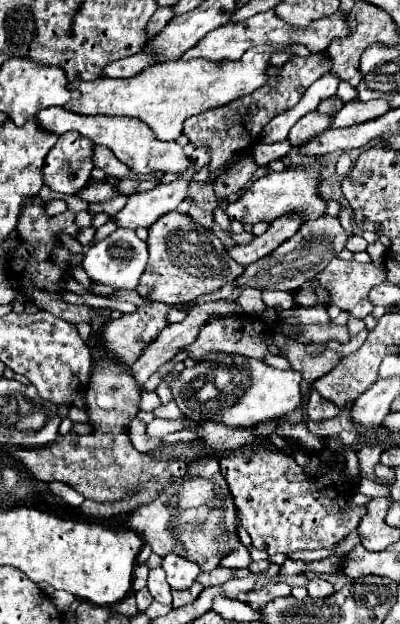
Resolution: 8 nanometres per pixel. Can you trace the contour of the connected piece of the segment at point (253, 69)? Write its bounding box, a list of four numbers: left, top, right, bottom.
[66,45,280,141]

